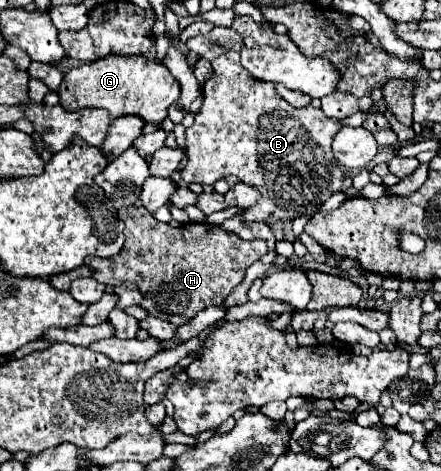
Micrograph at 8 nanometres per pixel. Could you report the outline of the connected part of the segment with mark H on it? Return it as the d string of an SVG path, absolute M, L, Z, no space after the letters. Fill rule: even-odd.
M126 207L126 209L118 211L118 217L126 223L126 229L124 229L126 243L124 243L122 251L120 251L118 255L114 255L114 257L106 257L106 259L100 259L100 257L84 259L84 265L94 267L94 269L96 269L94 279L98 279L98 281L104 283L104 285L122 285L124 281L136 281L136 283L140 285L140 291L144 293L144 301L140 303L140 307L148 309L152 317L162 319L162 315L164 315L166 319L170 319L170 321L174 321L174 323L186 323L190 317L194 317L198 311L206 309L208 305L222 305L224 299L226 299L226 297L228 297L228 295L230 295L230 293L242 283L242 279L244 279L244 275L246 275L246 269L248 269L254 261L260 261L260 257L266 253L266 243L264 243L264 241L252 241L252 243L248 243L248 241L242 241L236 233L228 233L228 231L224 231L222 227L218 227L218 225L210 225L210 223L186 223L186 225L180 225L180 227L170 227L168 223L162 223L162 221L154 219L154 215L148 213L144 207Z

